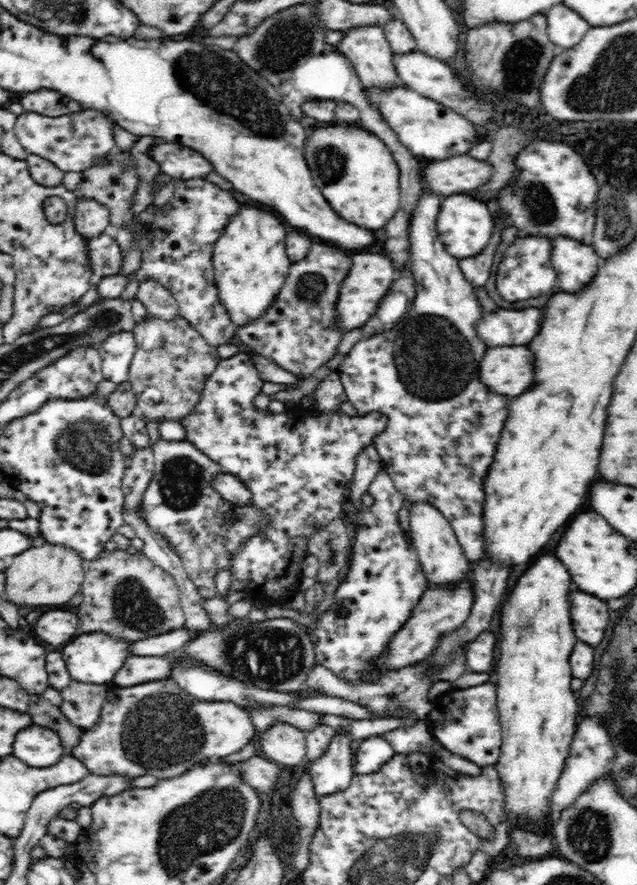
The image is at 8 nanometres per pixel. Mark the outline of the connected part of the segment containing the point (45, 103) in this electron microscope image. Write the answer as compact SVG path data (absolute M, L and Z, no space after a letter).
M38 89L32 94L22 96L21 104L25 111L43 114L47 117L59 117L63 114L80 112L84 106L69 96L52 89Z

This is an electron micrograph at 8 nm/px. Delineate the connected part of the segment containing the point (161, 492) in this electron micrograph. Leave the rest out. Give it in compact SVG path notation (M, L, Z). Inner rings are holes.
M159 438L151 442L151 449L155 458L155 467L152 480L141 498L140 517L147 522L152 532L160 534L168 541L170 548L181 558L188 579L194 583L200 597L212 598L216 594L216 573L222 569L230 570L231 560L236 553L239 553L240 546L252 537L252 534L260 534L260 530L268 526L269 517L264 510L257 509L256 506L235 505L216 493L212 482L222 473L222 469L208 455L196 449L191 442Z

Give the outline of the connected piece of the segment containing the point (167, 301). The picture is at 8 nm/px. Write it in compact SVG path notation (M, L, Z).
M154 280L141 282L136 298L152 317L168 321L179 316L178 301L166 287Z

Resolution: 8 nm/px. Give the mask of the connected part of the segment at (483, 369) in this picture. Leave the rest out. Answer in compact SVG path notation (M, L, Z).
M524 346L488 348L480 362L480 378L496 390L496 394L518 396L532 386L534 356Z

